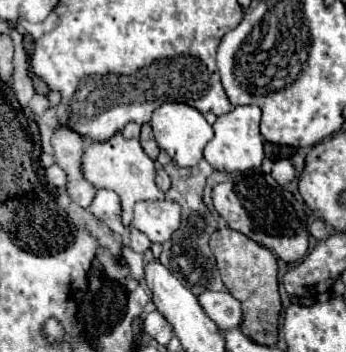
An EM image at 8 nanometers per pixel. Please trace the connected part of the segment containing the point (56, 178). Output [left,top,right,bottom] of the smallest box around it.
[46,164,66,188]

